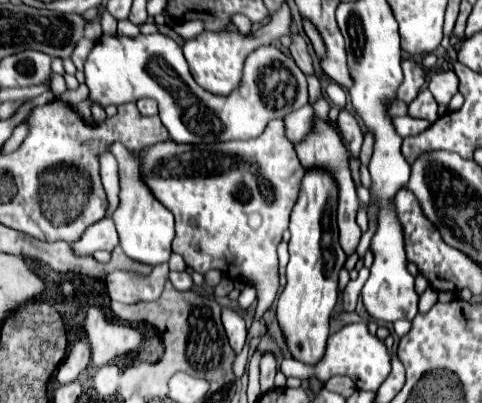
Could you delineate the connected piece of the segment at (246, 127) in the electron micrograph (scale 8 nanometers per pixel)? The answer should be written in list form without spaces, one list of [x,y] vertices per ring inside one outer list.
[[[162,33],[138,35],[134,39],[124,35],[102,35],[88,53],[84,75],[90,97],[82,103],[82,107],[76,107],[80,117],[90,119],[88,103],[92,101],[106,107],[152,97],[158,101],[160,119],[168,129],[170,139],[178,143],[254,139],[264,131],[270,119],[282,119],[286,115],[286,135],[292,143],[302,141],[312,129],[314,111],[310,105],[306,105],[306,77],[296,63],[274,45],[262,45],[248,55],[240,87],[226,97],[204,91],[192,79],[182,49]]]

